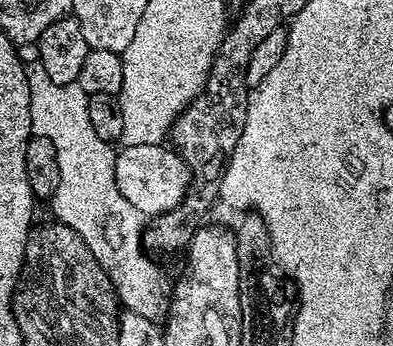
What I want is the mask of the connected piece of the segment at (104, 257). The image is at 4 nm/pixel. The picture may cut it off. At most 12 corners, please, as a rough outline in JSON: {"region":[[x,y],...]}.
{"region":[[28,69],[32,135],[59,158],[56,223],[122,309],[160,321],[171,280],[115,184],[89,95]]}

